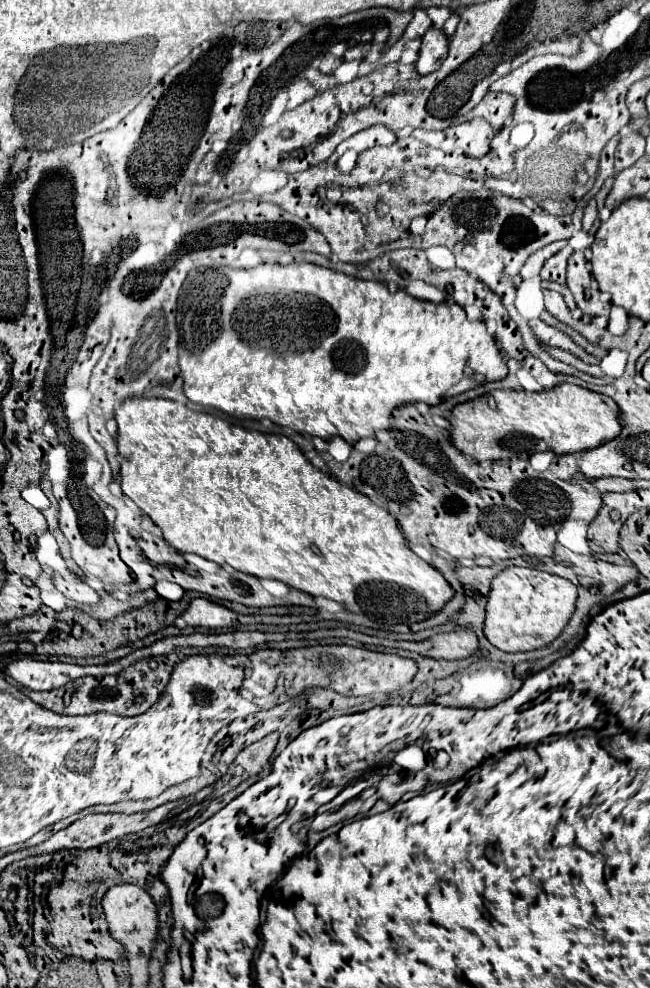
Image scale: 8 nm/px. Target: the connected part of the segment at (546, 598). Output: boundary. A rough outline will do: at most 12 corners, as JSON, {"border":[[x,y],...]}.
{"border":[[506,568],[486,604],[502,652],[548,646],[574,614],[576,586]]}

